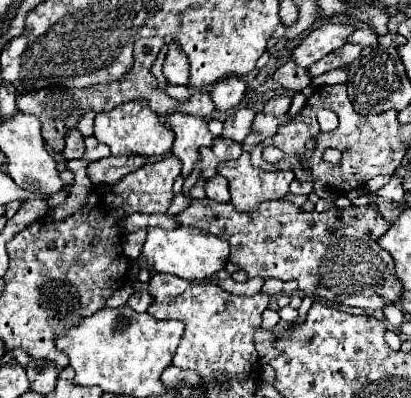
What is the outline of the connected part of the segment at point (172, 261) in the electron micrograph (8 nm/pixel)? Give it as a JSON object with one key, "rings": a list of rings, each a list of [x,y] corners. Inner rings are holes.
{"rings":[[[151,227],[147,231],[147,241],[141,249],[141,257],[155,273],[173,273],[181,279],[205,279],[225,267],[229,257],[229,245],[225,243],[225,239],[209,235],[195,227],[177,227],[171,231]]]}

